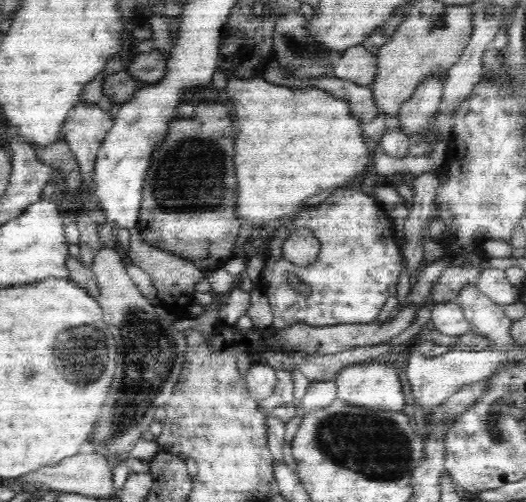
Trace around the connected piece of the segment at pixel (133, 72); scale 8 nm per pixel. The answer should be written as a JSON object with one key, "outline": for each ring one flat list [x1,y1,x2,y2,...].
{"outline":[[157,48,149,52,141,52,126,67,127,73,145,85,159,83,167,73,168,53]]}

